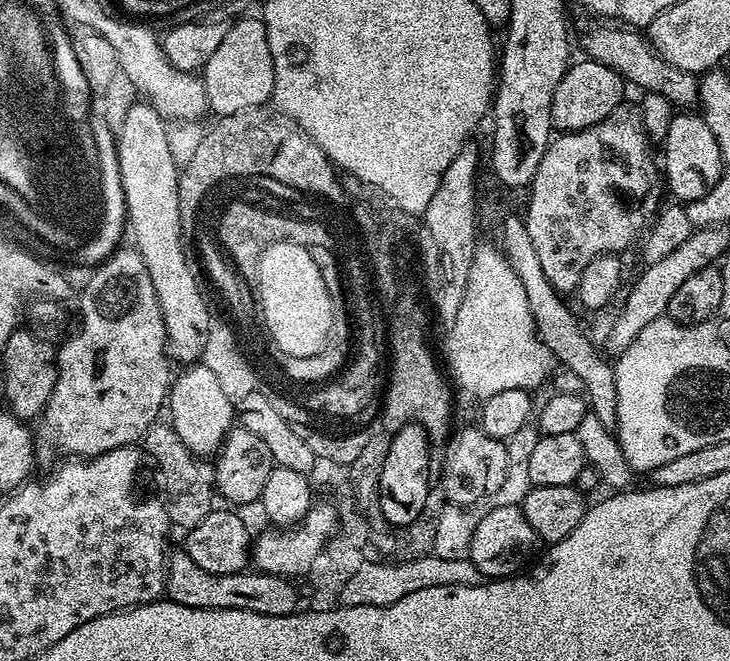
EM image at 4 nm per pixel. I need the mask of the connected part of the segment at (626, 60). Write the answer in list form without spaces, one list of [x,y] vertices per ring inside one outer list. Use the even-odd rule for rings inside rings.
[[[604,22],[601,28],[592,28],[580,44],[584,47],[583,55],[590,60],[602,62],[602,66],[610,66],[623,76],[629,85],[637,84],[645,93],[657,92],[668,99],[676,110],[692,110],[699,101],[699,79],[697,73],[678,70],[670,62],[666,62],[657,52],[653,52],[652,44],[643,31],[631,26],[621,26],[616,22]]]

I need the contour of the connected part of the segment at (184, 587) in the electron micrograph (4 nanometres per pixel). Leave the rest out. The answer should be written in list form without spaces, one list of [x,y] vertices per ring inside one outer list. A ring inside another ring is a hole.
[[[175,552],[169,555],[166,569],[166,596],[175,604],[214,610],[250,610],[254,614],[271,616],[288,616],[297,611],[296,588],[291,579],[255,570],[210,574],[210,570],[202,570],[202,566],[195,564],[188,552]]]

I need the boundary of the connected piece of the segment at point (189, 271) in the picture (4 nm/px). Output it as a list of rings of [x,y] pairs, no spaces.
[[[132,104],[125,122],[118,129],[118,166],[121,168],[122,190],[125,192],[127,227],[136,239],[134,247],[142,262],[146,262],[146,270],[150,270],[150,282],[154,282],[154,294],[158,294],[158,306],[166,326],[171,359],[181,360],[181,365],[191,366],[201,359],[214,316],[208,313],[208,304],[200,293],[196,272],[184,249],[183,236],[186,236],[186,232],[180,227],[178,202],[181,169],[176,168],[170,156],[167,126],[165,117],[152,104]]]

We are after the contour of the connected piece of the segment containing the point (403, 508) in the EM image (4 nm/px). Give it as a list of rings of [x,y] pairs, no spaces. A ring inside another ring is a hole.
[[[419,422],[403,424],[391,435],[389,453],[381,467],[378,499],[382,514],[389,524],[401,528],[418,518],[426,506],[430,481],[428,471],[432,468],[432,452],[425,428]],[[429,448],[429,449],[428,449]]]

